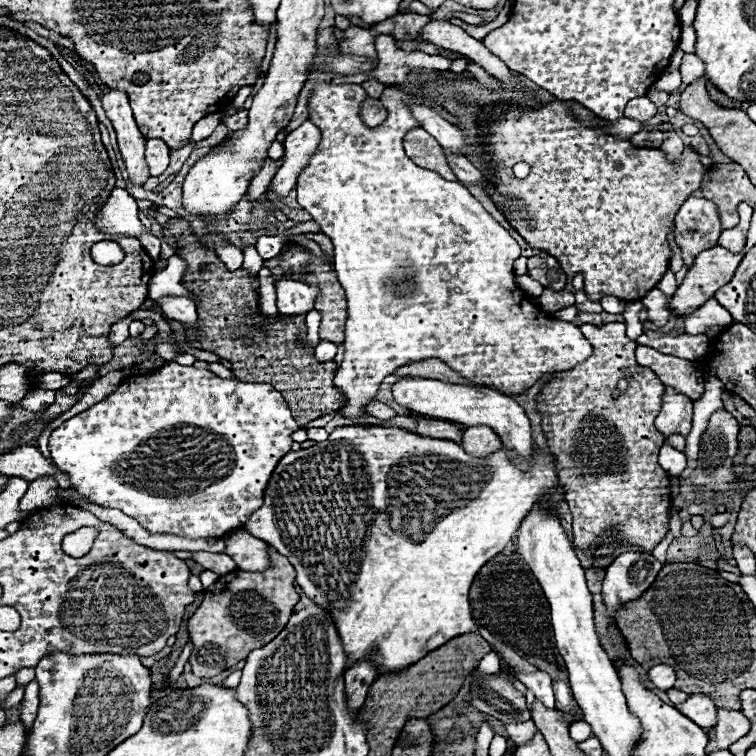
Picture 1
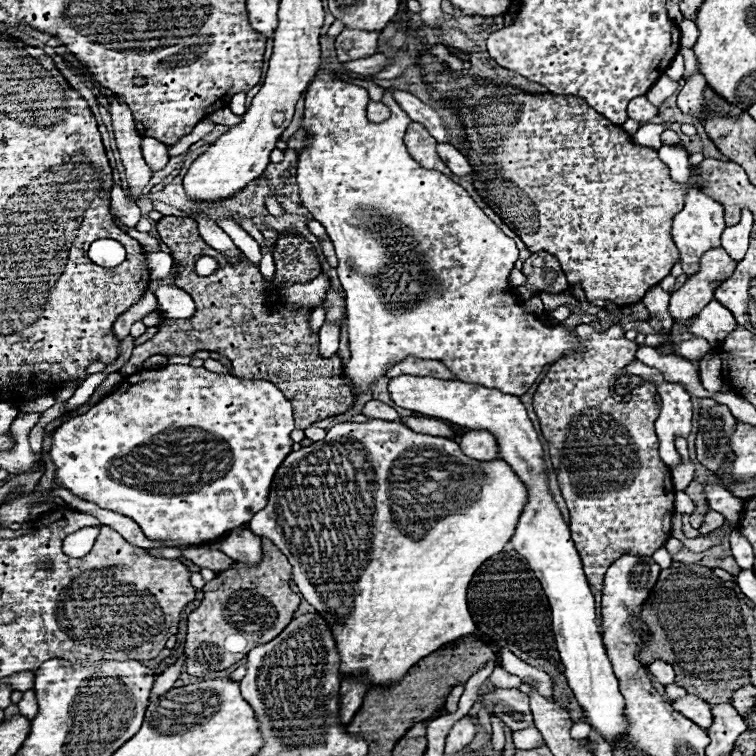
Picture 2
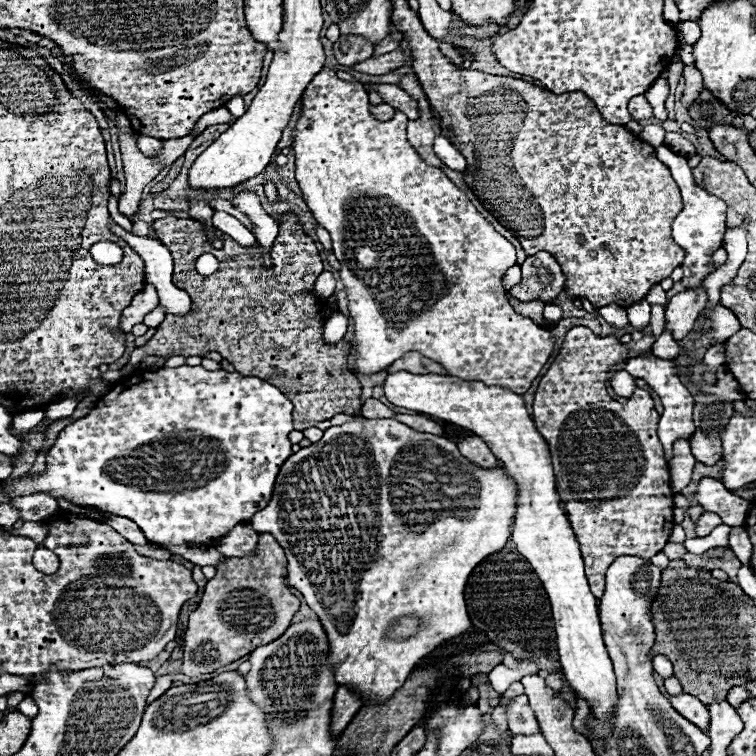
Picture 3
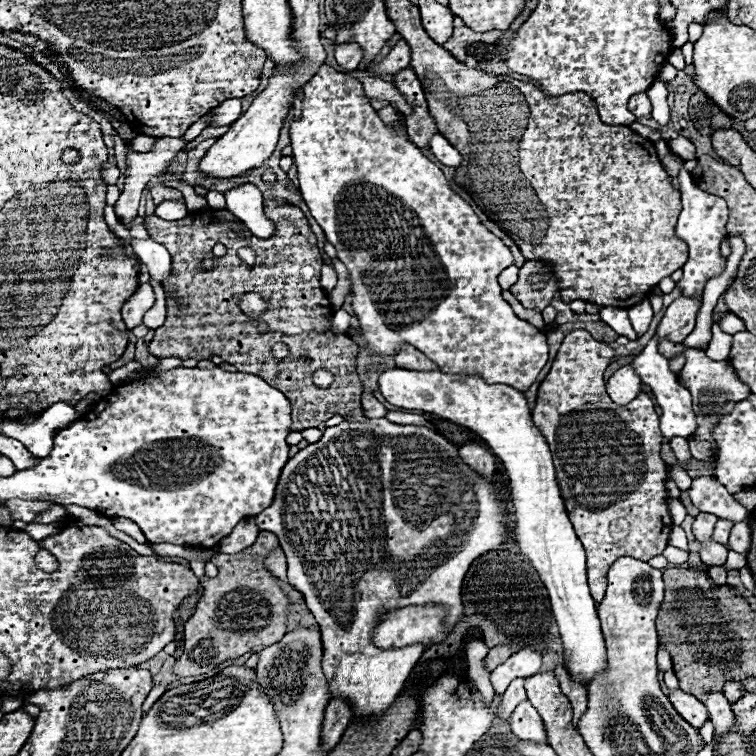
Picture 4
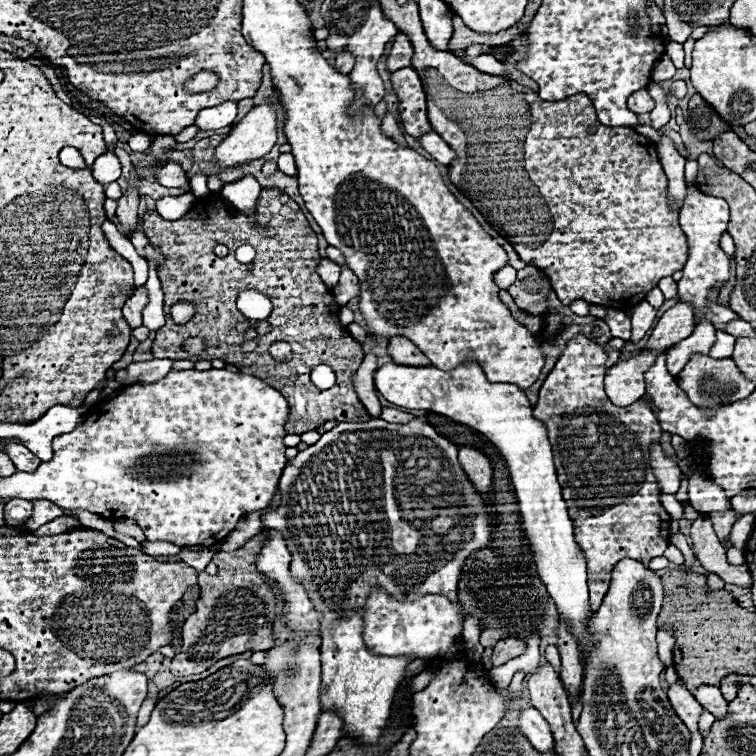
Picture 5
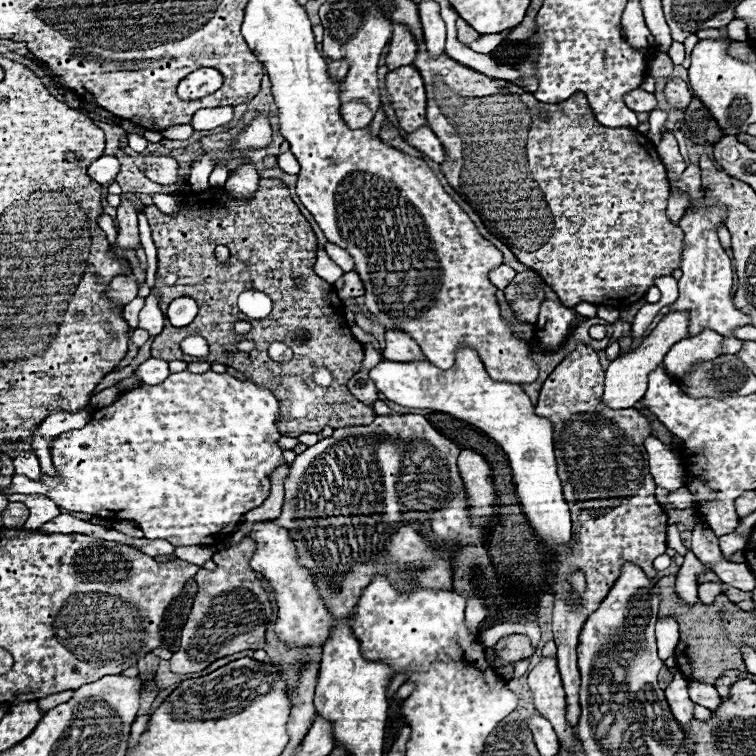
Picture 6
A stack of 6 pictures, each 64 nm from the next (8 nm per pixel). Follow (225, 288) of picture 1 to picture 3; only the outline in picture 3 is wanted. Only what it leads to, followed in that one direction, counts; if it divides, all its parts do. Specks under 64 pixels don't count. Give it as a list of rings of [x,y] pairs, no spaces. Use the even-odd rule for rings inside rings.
[[[288,212],[288,214],[280,214],[278,216],[278,226],[280,226],[280,234],[272,244],[270,250],[270,258],[272,258],[272,268],[266,270],[264,268],[264,258],[262,258],[262,248],[258,244],[254,244],[252,248],[252,268],[250,268],[250,260],[248,260],[248,248],[240,246],[238,242],[234,242],[228,234],[216,230],[214,234],[220,236],[224,240],[224,248],[222,250],[214,250],[210,236],[204,232],[204,226],[194,220],[194,218],[162,218],[162,220],[154,220],[152,222],[152,230],[158,236],[158,240],[168,246],[168,250],[174,256],[174,276],[172,282],[188,292],[188,296],[192,298],[192,312],[188,312],[188,316],[166,316],[166,320],[156,328],[156,334],[152,336],[152,340],[142,346],[135,348],[131,354],[130,360],[126,365],[127,368],[138,368],[139,363],[147,356],[206,356],[208,352],[218,352],[224,360],[228,360],[230,364],[234,364],[236,372],[244,374],[244,376],[260,376],[264,380],[268,380],[270,384],[274,384],[276,388],[280,388],[286,396],[290,396],[288,400],[292,400],[294,404],[294,430],[306,430],[316,426],[322,420],[330,420],[334,414],[348,414],[348,416],[360,416],[360,394],[362,394],[362,384],[358,382],[358,378],[354,376],[354,372],[348,366],[350,360],[350,350],[352,344],[340,340],[338,344],[330,346],[324,342],[324,320],[322,320],[322,310],[324,304],[322,300],[312,294],[312,286],[316,284],[316,276],[320,276],[322,268],[322,258],[320,252],[314,246],[314,240],[304,232],[304,228],[300,226],[300,220],[296,214]],[[200,254],[214,254],[220,262],[218,272],[210,274],[210,276],[200,276],[196,272],[196,260]],[[238,262],[240,266],[234,270],[232,264]],[[242,268],[250,268],[250,270],[242,270]],[[250,302],[258,302],[258,304],[270,304],[270,316],[262,316],[262,308],[252,308],[248,306]],[[318,304],[318,306],[316,306]],[[256,312],[260,312],[260,316],[256,316]],[[270,326],[270,342],[266,342],[266,332]],[[302,332],[306,332],[302,336]],[[274,346],[282,346],[282,350],[276,352]],[[312,422],[312,424],[308,424]]]

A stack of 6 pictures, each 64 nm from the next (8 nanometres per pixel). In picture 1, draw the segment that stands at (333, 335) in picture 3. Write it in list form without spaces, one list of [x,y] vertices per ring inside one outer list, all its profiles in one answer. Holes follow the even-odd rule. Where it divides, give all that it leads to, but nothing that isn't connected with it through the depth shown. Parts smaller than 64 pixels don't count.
[[[320,340],[320,344],[314,348],[314,356],[318,360],[332,360],[336,356],[336,344],[332,342],[326,342],[326,340]]]

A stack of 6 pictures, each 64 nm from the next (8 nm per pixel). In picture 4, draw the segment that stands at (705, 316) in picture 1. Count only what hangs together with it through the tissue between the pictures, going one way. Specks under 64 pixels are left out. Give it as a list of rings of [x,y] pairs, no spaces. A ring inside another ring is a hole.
[[[728,314],[720,320],[720,328],[726,332],[726,334],[736,334],[736,332],[744,332],[746,330],[746,324],[734,316],[734,314]]]

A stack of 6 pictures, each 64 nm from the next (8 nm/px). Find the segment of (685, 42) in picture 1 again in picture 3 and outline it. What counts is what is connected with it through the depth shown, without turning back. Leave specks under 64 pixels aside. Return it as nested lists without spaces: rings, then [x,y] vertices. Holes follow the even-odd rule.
[[[686,22],[686,24],[682,24],[682,34],[684,34],[684,42],[686,44],[694,44],[700,38],[700,26],[698,26],[698,22]]]

